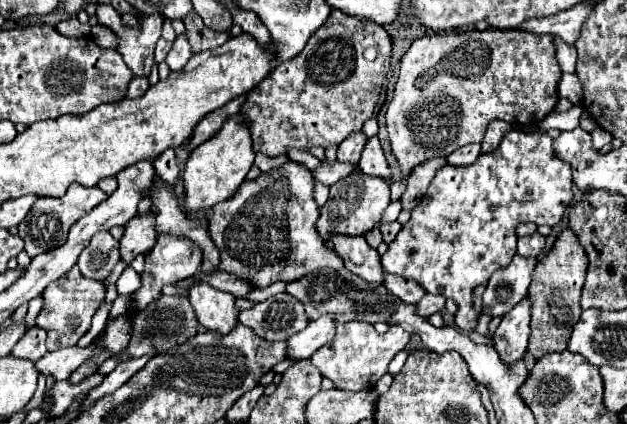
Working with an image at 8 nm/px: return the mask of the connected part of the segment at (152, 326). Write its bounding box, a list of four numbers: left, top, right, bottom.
[108,294,200,362]

